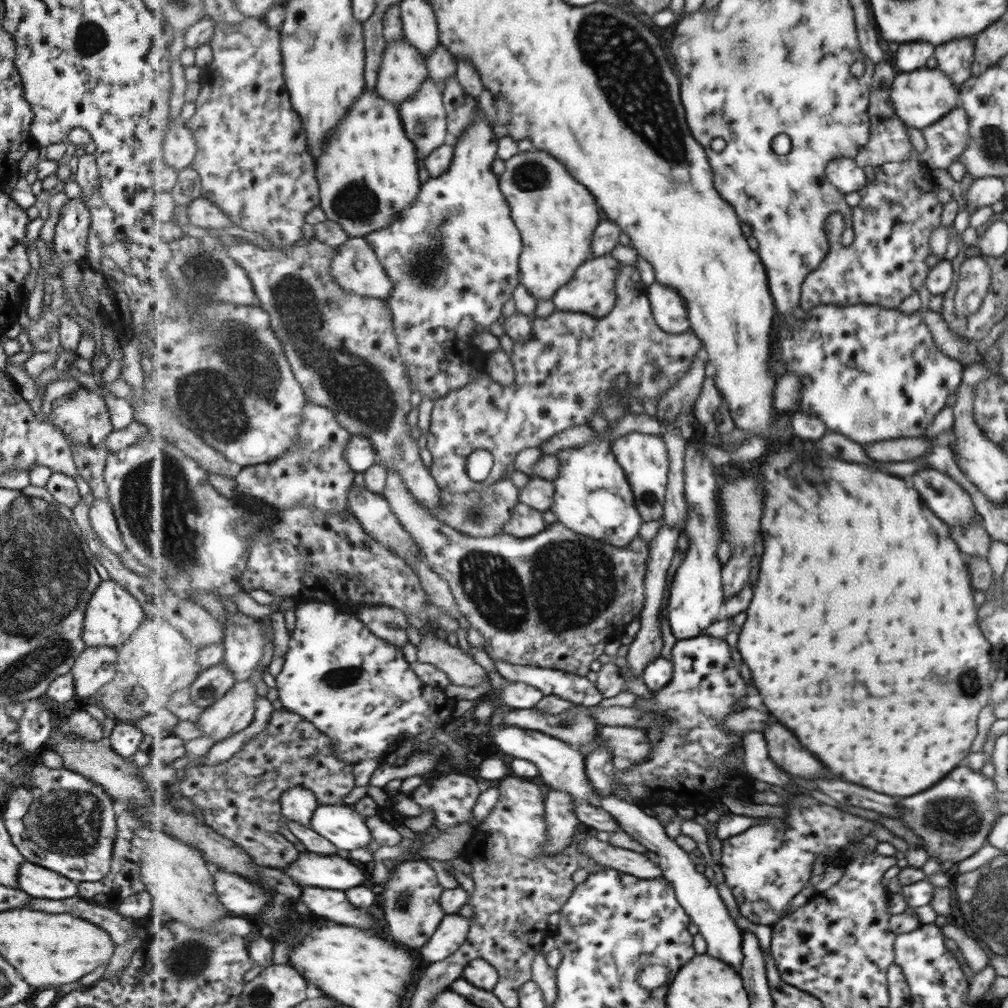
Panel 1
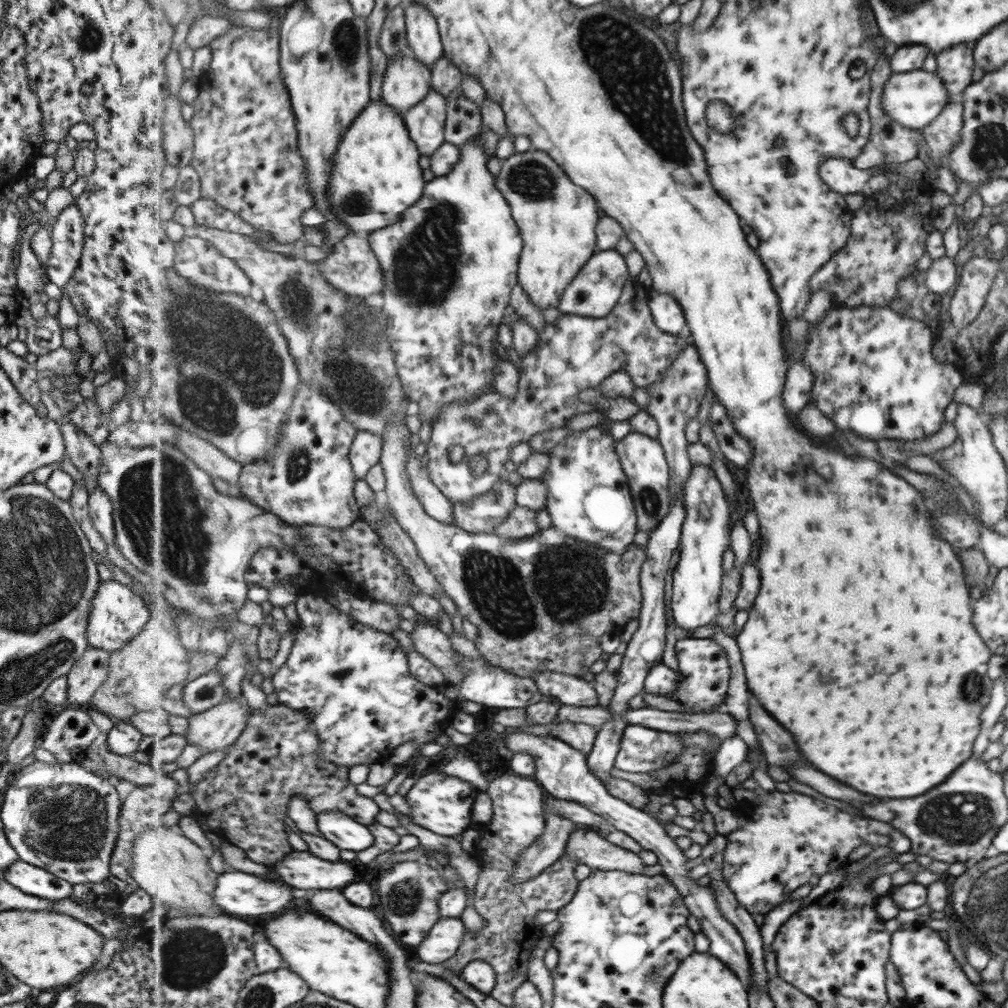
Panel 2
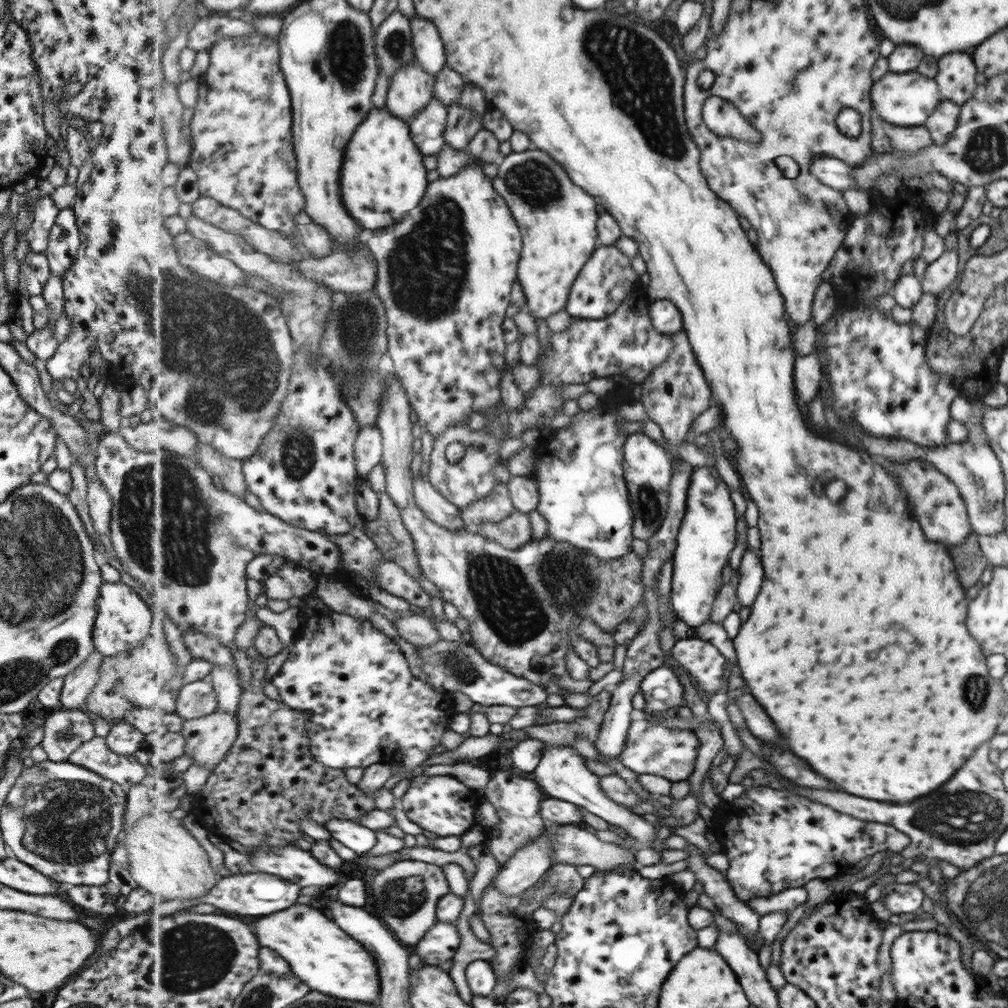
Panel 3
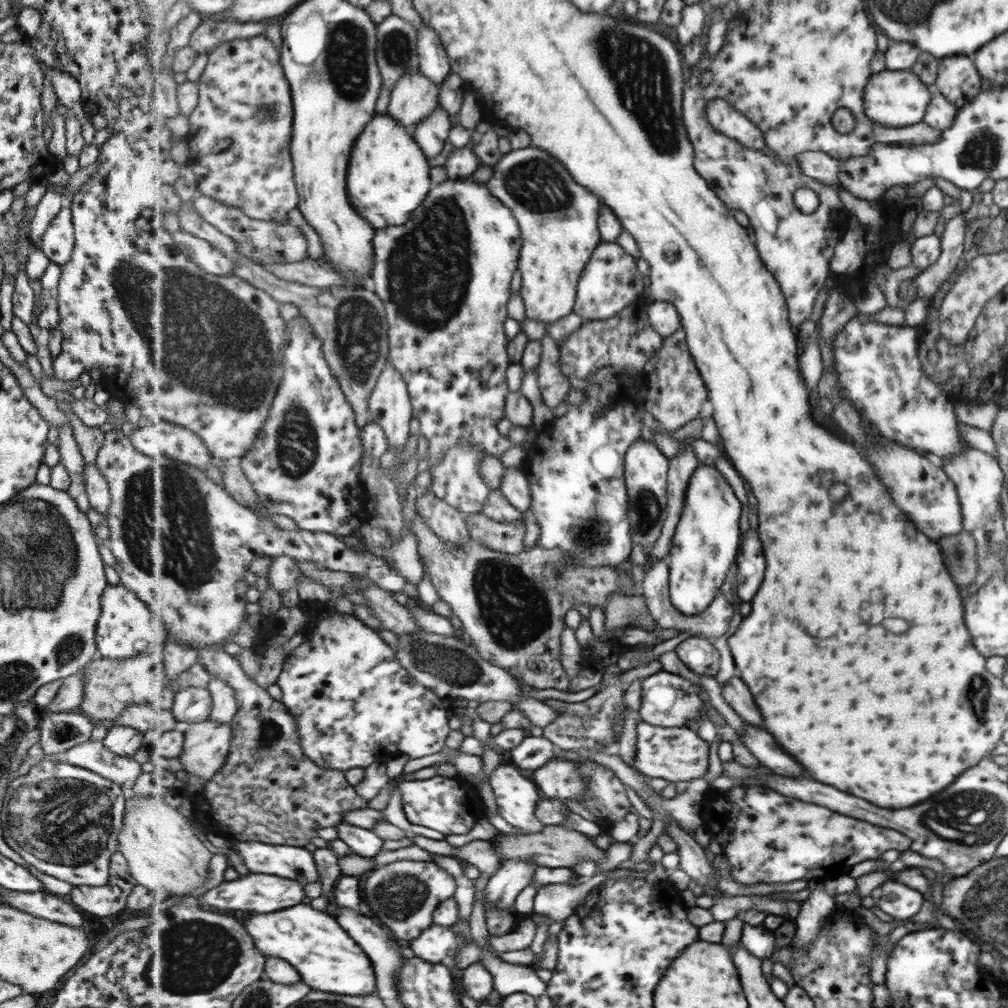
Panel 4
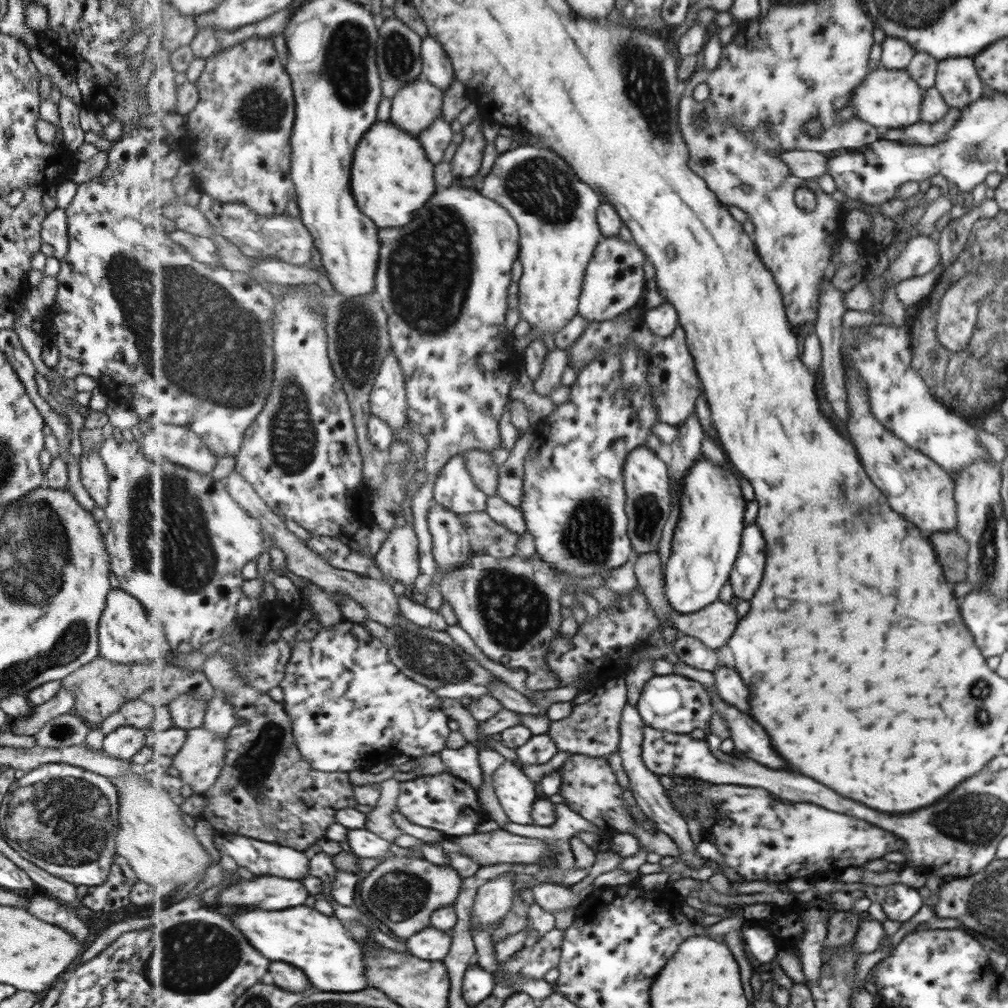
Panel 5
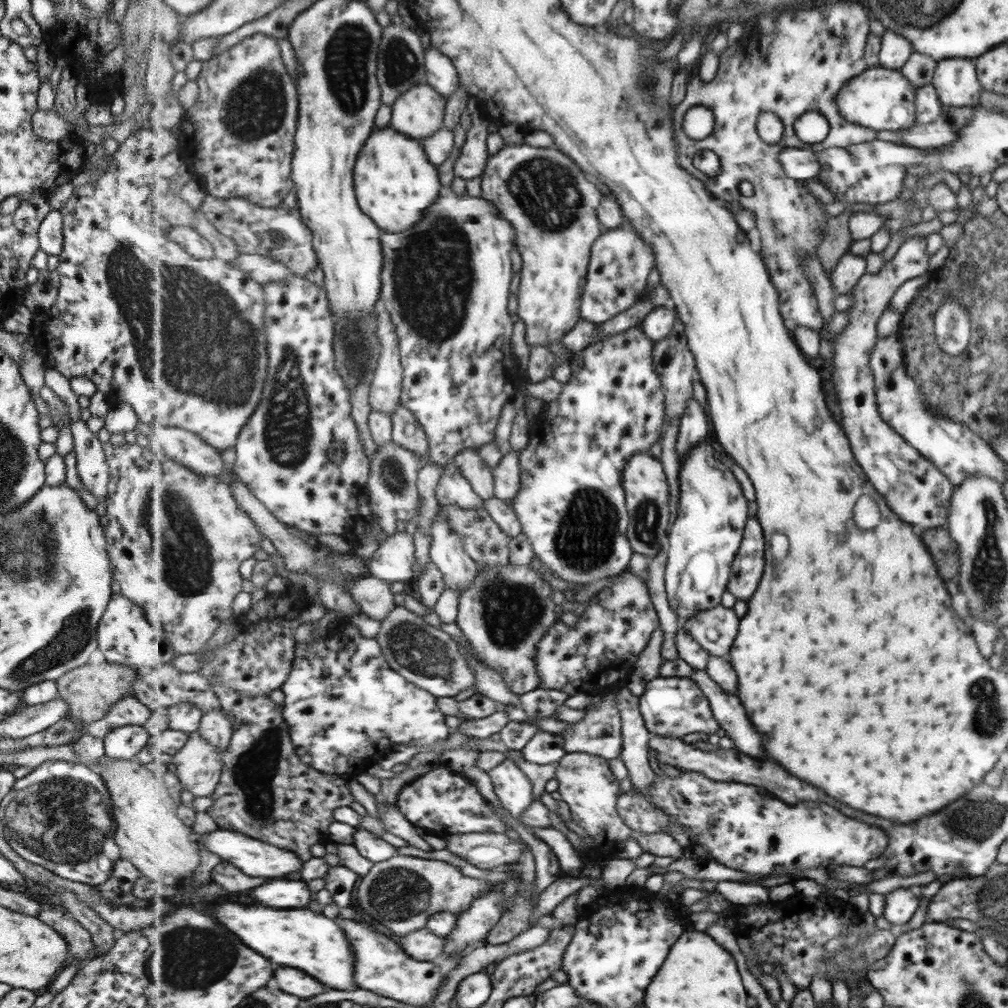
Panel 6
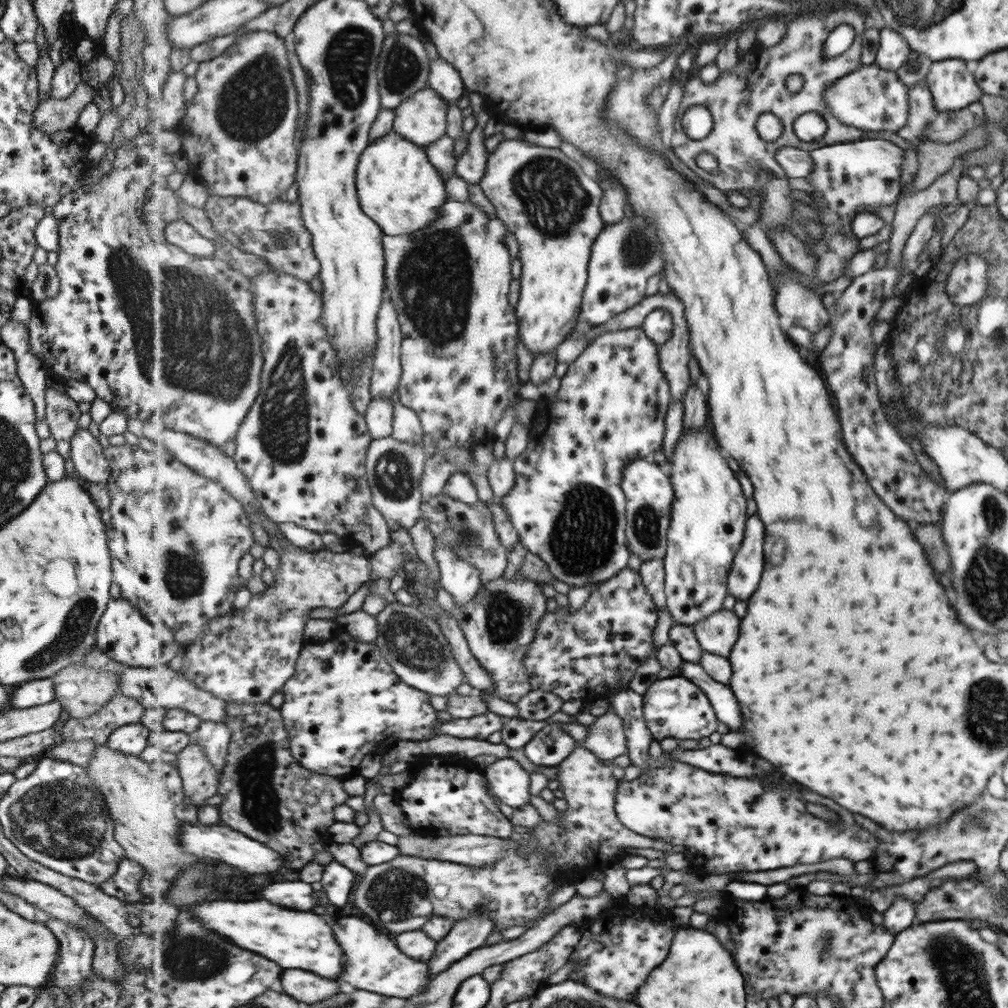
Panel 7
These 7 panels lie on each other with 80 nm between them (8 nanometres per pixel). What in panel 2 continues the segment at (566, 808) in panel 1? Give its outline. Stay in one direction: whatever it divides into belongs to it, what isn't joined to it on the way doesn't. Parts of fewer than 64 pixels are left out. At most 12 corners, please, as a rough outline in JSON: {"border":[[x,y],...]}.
{"border":[[547,810],[544,836],[525,850],[512,882],[527,882],[565,856],[580,826]]}

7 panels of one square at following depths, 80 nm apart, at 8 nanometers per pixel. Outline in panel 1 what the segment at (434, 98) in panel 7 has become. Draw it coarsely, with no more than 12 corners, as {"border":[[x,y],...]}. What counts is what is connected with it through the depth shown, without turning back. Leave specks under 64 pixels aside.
{"border":[[405,36],[388,42],[376,92],[400,106],[430,78]]}

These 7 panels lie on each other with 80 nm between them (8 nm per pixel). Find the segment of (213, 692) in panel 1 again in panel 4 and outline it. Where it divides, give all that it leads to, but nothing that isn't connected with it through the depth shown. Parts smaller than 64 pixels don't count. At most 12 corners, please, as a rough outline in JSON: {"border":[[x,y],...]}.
{"border":[[192,686],[175,694],[171,712],[184,727],[208,720],[208,688]]}

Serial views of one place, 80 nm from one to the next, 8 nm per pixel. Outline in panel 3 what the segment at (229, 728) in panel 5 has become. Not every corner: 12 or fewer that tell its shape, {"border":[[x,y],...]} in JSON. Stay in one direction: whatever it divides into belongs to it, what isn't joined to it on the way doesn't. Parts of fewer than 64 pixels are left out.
{"border":[[215,666],[210,678],[218,711],[237,713],[242,685],[237,668]]}

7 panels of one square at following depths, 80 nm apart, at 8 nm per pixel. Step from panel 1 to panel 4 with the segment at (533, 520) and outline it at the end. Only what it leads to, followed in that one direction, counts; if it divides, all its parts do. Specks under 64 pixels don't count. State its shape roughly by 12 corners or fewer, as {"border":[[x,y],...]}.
{"border":[[466,517],[470,536],[507,554],[526,548],[525,522]]}

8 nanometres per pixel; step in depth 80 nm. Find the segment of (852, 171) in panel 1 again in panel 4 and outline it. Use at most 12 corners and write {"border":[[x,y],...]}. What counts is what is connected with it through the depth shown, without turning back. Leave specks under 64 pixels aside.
{"border":[[820,151],[801,153],[803,174],[839,188],[837,159]]}

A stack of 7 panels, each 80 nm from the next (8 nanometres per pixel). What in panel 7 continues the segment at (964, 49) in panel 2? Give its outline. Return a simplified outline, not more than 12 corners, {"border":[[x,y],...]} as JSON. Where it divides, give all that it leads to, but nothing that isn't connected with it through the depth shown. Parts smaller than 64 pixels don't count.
{"border":[[958,58],[930,64],[934,110],[964,109],[982,95]]}

